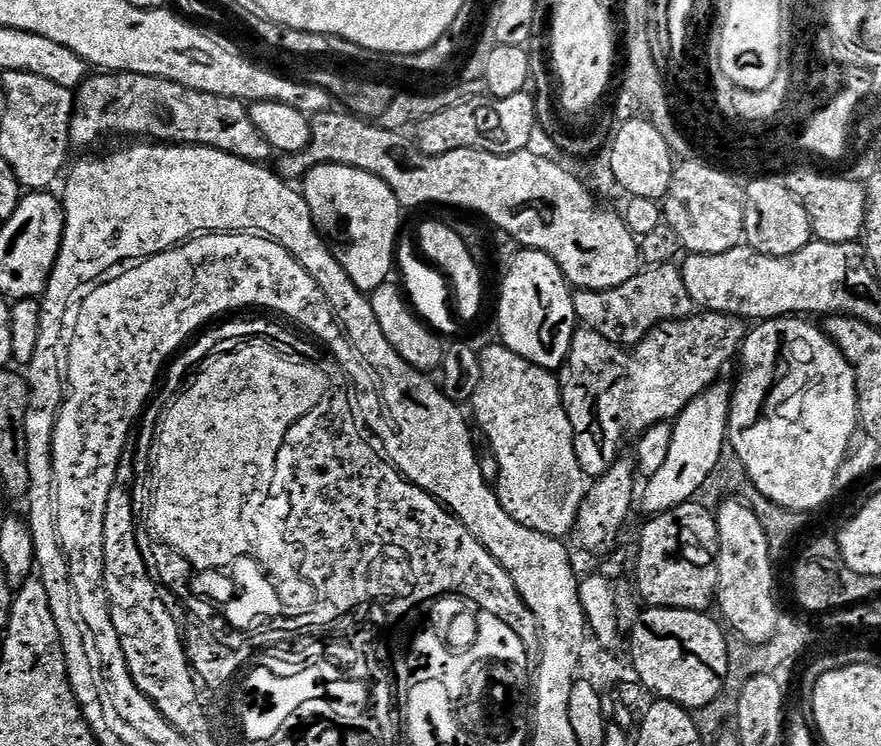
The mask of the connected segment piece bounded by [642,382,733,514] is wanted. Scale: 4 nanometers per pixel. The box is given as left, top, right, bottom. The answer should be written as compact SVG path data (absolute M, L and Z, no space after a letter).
M717 382L712 384L711 387L706 389L704 393L696 398L694 402L690 404L682 413L682 415L677 416L674 423L672 424L672 441L670 442L670 455L667 456L665 464L658 469L658 474L654 474L653 476L647 477L645 486L642 488L642 496L644 492L644 508L643 511L648 514L659 514L661 512L669 512L670 510L674 510L678 506L682 506L683 504L689 503L699 493L700 487L702 486L702 482L706 482L706 478L710 478L710 474L714 474L714 466L718 466L718 462L722 458L722 454L724 453L725 447L728 444L728 415L730 414L730 404L732 402L732 393L733 389L731 387L724 385L724 382Z

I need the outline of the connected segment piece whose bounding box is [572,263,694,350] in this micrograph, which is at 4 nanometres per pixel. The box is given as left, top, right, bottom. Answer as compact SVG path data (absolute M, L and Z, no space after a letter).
M675 263L645 267L637 276L630 278L630 282L622 282L622 286L614 286L610 290L579 289L572 301L576 319L583 327L602 334L602 338L619 344L625 350L635 349L659 324L685 320L694 312L683 271Z

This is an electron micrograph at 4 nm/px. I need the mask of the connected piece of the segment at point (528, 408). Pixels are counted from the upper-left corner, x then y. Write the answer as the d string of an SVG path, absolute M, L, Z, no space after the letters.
M493 342L479 355L481 381L471 398L470 412L472 408L476 415L475 427L480 427L488 435L487 443L496 459L498 471L494 477L494 491L498 502L502 502L502 510L506 510L514 522L522 522L524 528L538 534L557 538L571 537L576 527L578 510L590 484L582 466L578 466L578 454L574 454L574 430L564 409L559 379L549 369L534 366L534 362L526 362L526 358L514 354L514 350L499 342Z

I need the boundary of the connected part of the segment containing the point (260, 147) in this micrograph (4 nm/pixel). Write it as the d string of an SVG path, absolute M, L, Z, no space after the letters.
M114 72L89 75L74 96L71 147L88 148L98 143L100 136L116 135L147 138L162 144L197 144L229 152L252 164L267 165L268 159L274 156L270 142L266 142L262 130L254 126L249 105L243 100L206 94L173 80L146 74Z

